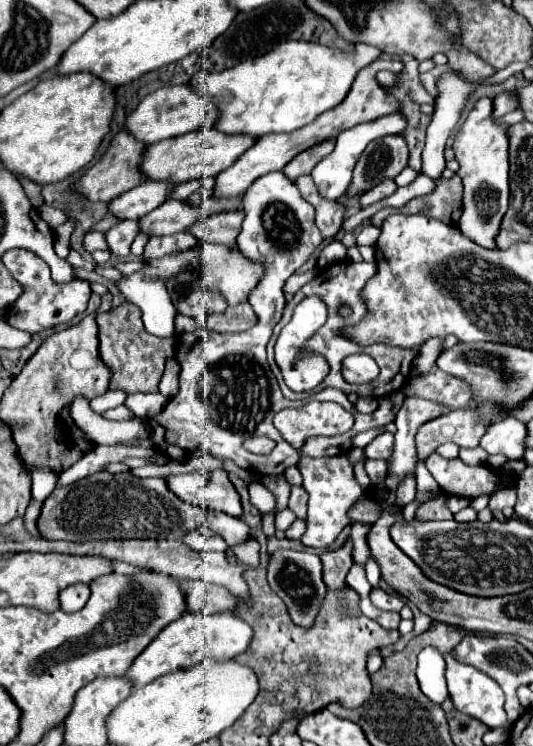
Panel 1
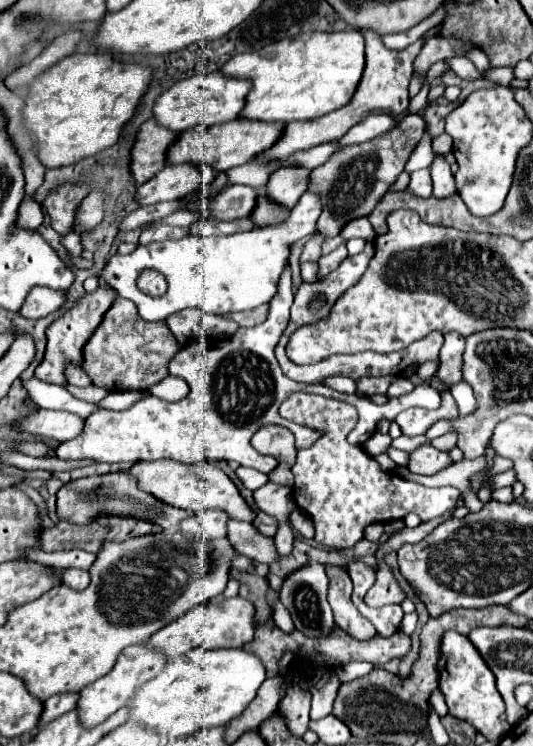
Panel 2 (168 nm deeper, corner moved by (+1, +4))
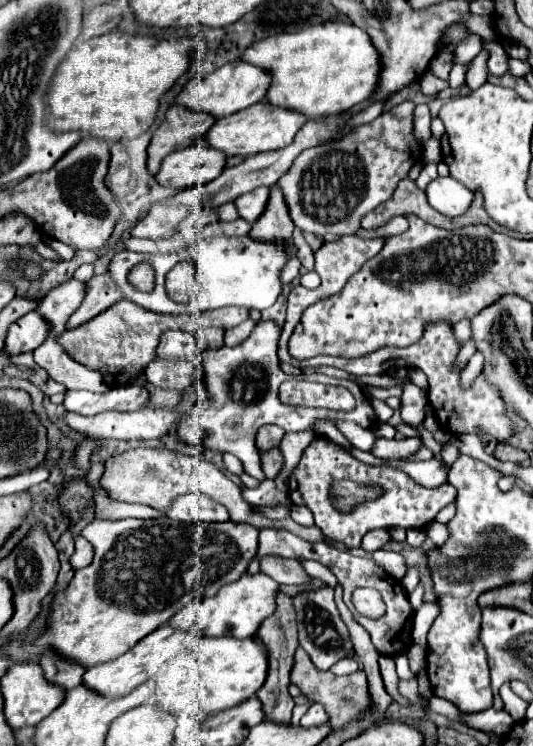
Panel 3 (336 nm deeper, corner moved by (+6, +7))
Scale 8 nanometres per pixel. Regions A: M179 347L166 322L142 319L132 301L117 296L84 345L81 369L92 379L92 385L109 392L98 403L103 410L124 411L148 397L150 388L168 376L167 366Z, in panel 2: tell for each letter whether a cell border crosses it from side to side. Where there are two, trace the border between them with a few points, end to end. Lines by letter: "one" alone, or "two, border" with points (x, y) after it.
A: two, border (148, 390), (126, 389), (109, 392)

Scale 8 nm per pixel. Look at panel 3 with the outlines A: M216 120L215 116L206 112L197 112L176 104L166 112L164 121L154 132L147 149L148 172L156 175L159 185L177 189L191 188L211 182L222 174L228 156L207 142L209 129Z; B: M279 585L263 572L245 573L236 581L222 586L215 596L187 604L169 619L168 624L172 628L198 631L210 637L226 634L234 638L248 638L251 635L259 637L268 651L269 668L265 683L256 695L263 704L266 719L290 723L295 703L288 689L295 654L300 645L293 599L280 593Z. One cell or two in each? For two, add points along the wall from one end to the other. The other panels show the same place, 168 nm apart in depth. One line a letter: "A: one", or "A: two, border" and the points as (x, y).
A: two, border (206, 142), (199, 140), (194, 144), (169, 153), (162, 160), (156, 175)
B: two, border (279, 592), (275, 599), (276, 609), (260, 624), (256, 635)

